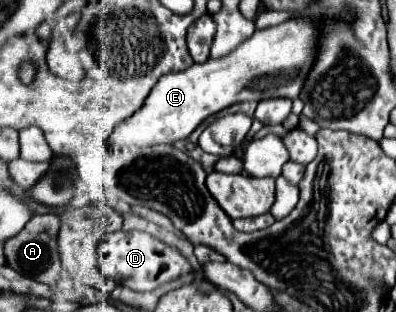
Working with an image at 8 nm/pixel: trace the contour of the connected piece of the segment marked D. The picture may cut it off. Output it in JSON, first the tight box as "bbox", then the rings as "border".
{"bbox":[98,230,192,290],"border":[[[118,230],[118,232],[104,234],[98,244],[98,262],[104,276],[132,290],[154,290],[160,284],[166,284],[186,272],[192,272],[190,262],[182,254],[178,254],[172,246],[140,230],[132,230],[132,232]]]}

